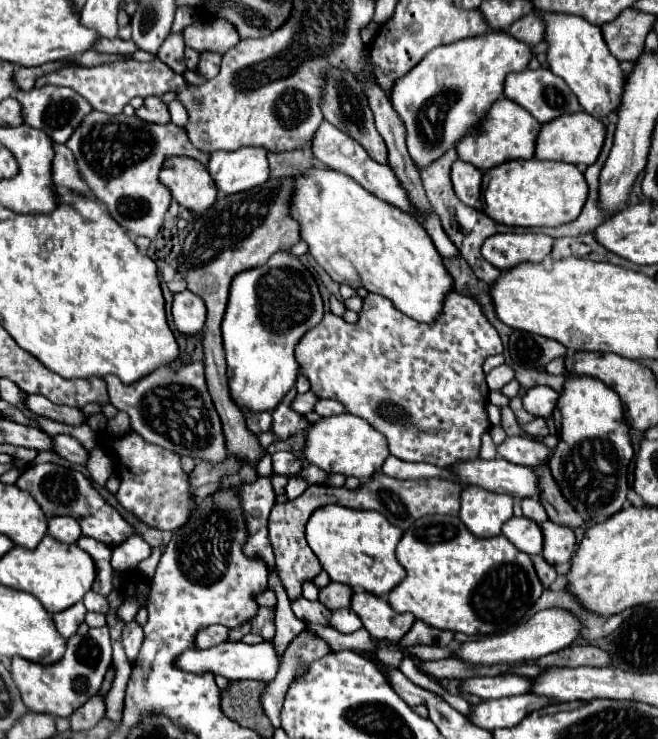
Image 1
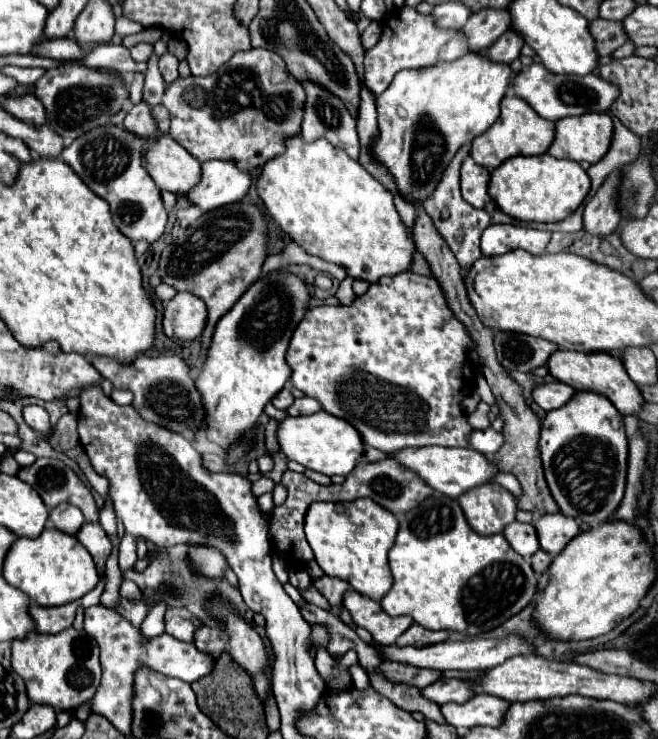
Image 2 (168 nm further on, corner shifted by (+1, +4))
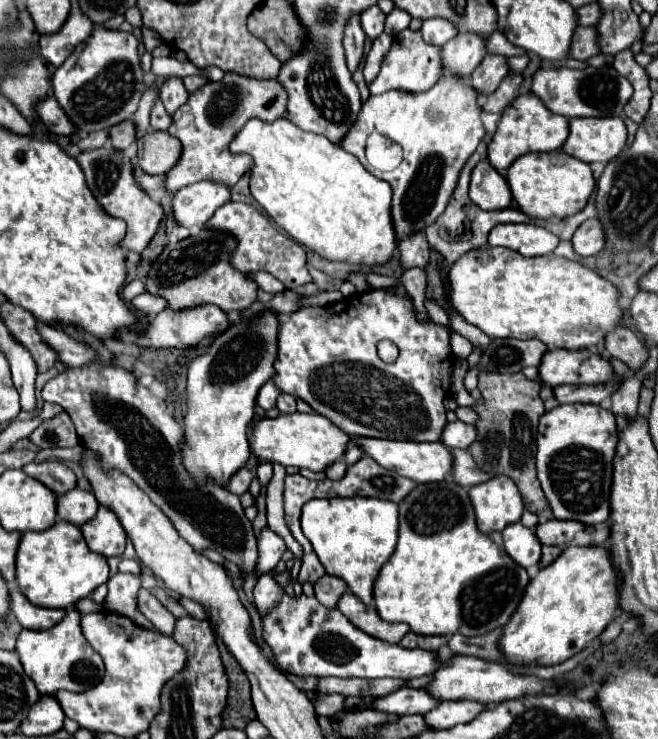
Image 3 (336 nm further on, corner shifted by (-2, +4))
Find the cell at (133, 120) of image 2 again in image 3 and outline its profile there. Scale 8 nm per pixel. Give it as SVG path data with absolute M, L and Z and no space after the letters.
M122 121L114 127L108 129L108 137L110 143L116 151L126 151L128 147L132 147L136 143L136 133L134 133L134 125L130 121Z

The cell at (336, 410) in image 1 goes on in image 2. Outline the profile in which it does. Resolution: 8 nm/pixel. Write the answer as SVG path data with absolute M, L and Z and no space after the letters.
M301 397L301 399L295 399L295 403L287 409L287 413L289 415L311 415L311 413L317 413L321 409L323 407L319 407L319 401L317 399Z

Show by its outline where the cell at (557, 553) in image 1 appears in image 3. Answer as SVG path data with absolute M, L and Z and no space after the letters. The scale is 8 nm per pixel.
M548 519L542 521L536 527L536 537L540 539L542 545L558 545L566 547L574 539L578 531L584 531L584 525L578 521L558 521L558 519Z

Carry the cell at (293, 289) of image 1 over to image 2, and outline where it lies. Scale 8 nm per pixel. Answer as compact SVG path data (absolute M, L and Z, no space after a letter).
M281 269L281 271L263 273L247 289L247 293L241 295L241 299L219 319L211 339L211 347L207 349L203 371L195 379L195 385L203 395L203 405L207 411L209 441L221 445L223 449L233 447L239 439L243 439L247 431L253 429L253 425L263 413L263 407L285 387L285 383L291 377L291 367L285 359L289 339L295 327L299 325L299 321L303 319L303 315L307 313L309 301L311 301L311 293L303 283L303 279L287 269Z

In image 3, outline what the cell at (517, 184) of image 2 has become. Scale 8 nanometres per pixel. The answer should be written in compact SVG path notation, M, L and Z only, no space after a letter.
M562 149L550 151L550 153L522 155L520 159L516 159L514 165L510 165L506 179L518 207L526 215L538 217L538 219L550 219L550 217L562 219L582 211L596 187L590 165L582 163L572 155L566 155Z

